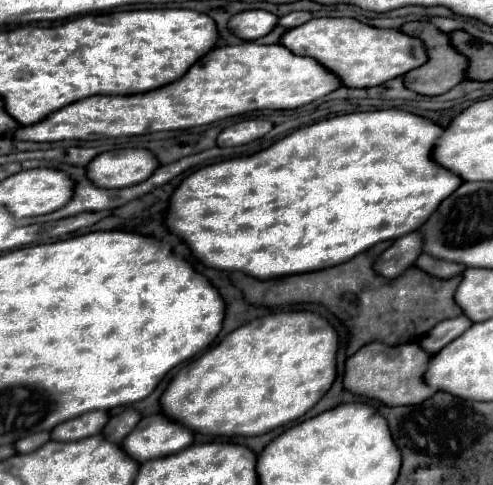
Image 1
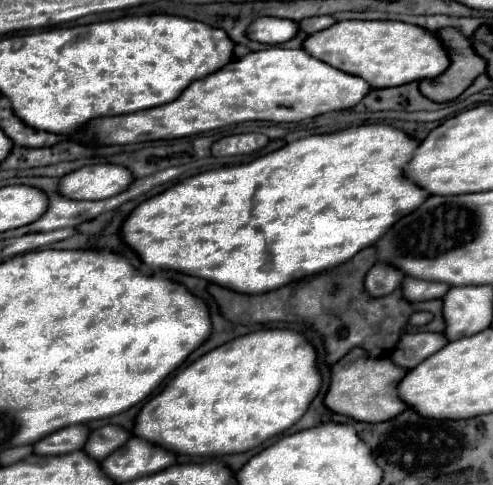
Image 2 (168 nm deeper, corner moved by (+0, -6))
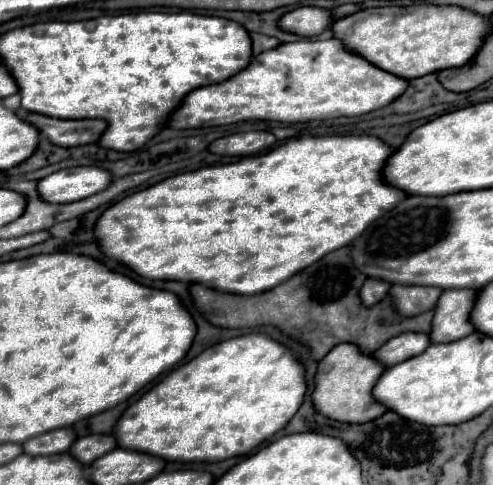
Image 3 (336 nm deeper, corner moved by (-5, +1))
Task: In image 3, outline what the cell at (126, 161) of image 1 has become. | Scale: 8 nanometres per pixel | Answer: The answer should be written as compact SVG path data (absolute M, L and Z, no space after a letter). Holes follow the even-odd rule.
M70 167L40 179L38 193L50 203L74 203L106 189L110 181L112 175L100 167Z

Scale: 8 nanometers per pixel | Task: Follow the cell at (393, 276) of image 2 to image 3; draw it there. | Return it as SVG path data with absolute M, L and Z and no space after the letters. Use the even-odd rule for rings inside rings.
M366 281L360 289L360 301L364 307L372 307L376 303L380 303L386 293L388 293L390 285L382 285L382 281Z

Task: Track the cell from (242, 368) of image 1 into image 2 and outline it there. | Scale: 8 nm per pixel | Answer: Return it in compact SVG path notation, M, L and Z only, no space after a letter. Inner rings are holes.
M287 328L255 330L207 352L205 356L183 368L161 394L151 398L141 408L135 420L133 434L169 448L175 454L217 456L245 452L289 430L305 414L321 384L323 378L317 366L317 350L309 342L309 338Z

